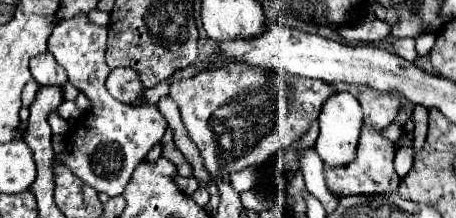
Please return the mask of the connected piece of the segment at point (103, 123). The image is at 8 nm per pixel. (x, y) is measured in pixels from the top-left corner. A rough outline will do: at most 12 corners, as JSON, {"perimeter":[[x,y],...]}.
{"perimeter":[[61,21],[49,53],[91,107],[57,161],[121,195],[167,121],[105,89],[107,29]]}

